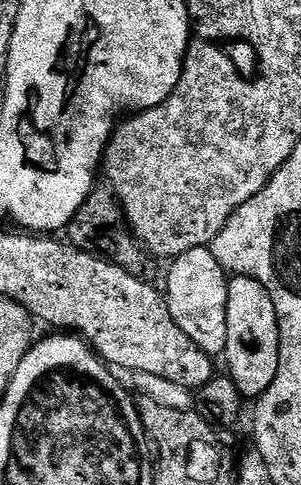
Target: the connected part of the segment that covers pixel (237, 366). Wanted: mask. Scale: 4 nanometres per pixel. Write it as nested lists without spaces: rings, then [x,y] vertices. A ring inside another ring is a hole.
[[[231,276],[228,281],[228,343],[224,360],[228,376],[236,383],[243,398],[257,399],[272,387],[276,371],[280,367],[280,331],[276,307],[272,295],[260,282],[251,277]]]

